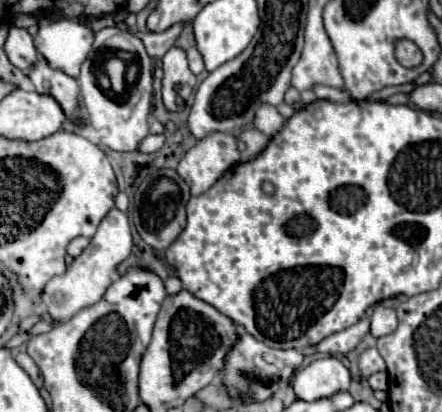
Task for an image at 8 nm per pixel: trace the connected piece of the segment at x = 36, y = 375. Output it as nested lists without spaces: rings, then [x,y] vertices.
[[[20,352],[18,356],[16,356],[16,362],[24,368],[24,372],[32,378],[32,382],[38,386],[38,388],[42,388],[42,376],[40,376],[40,370],[38,370],[38,366],[36,366],[36,362],[26,354],[26,352]]]

